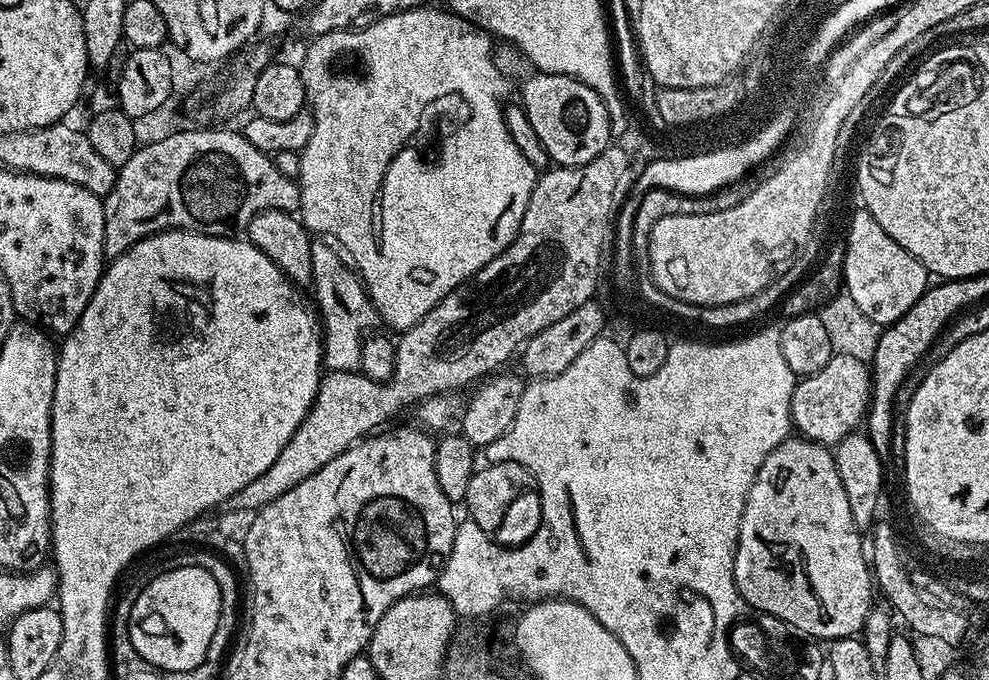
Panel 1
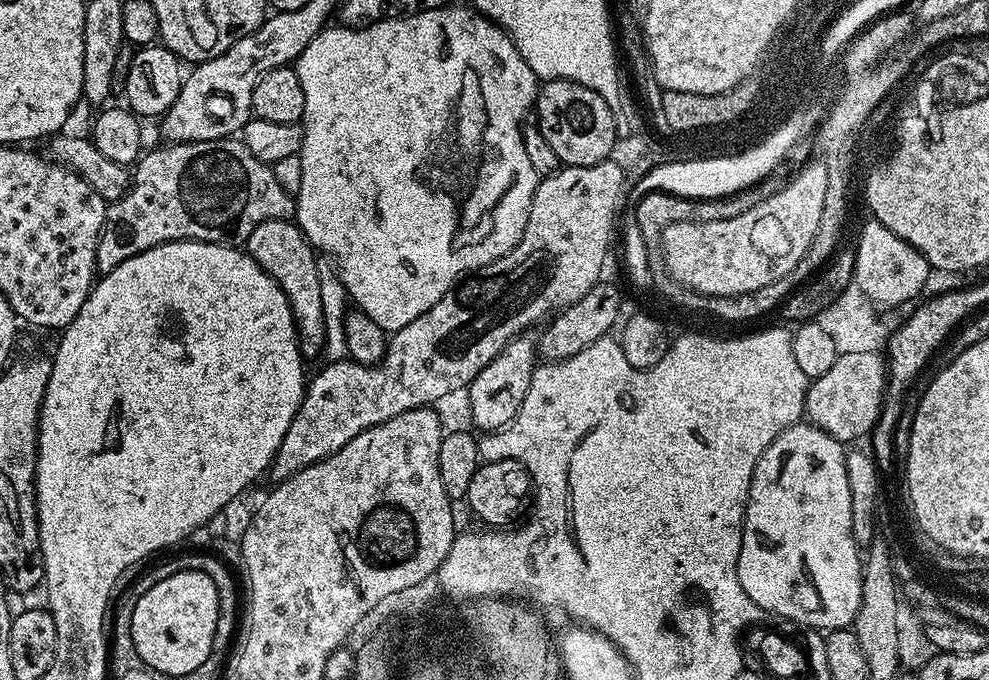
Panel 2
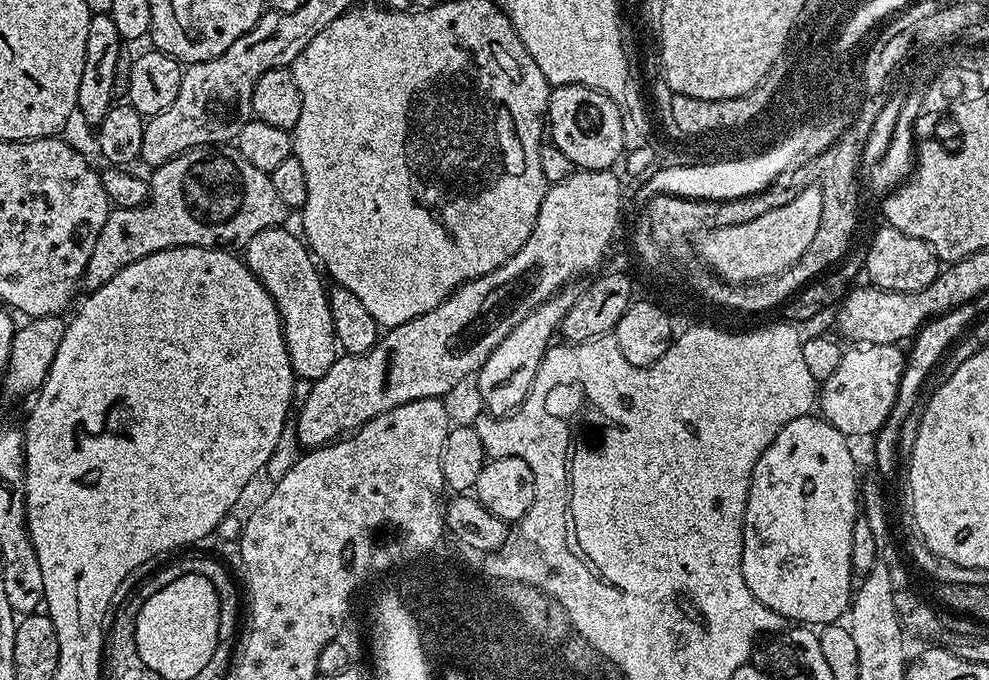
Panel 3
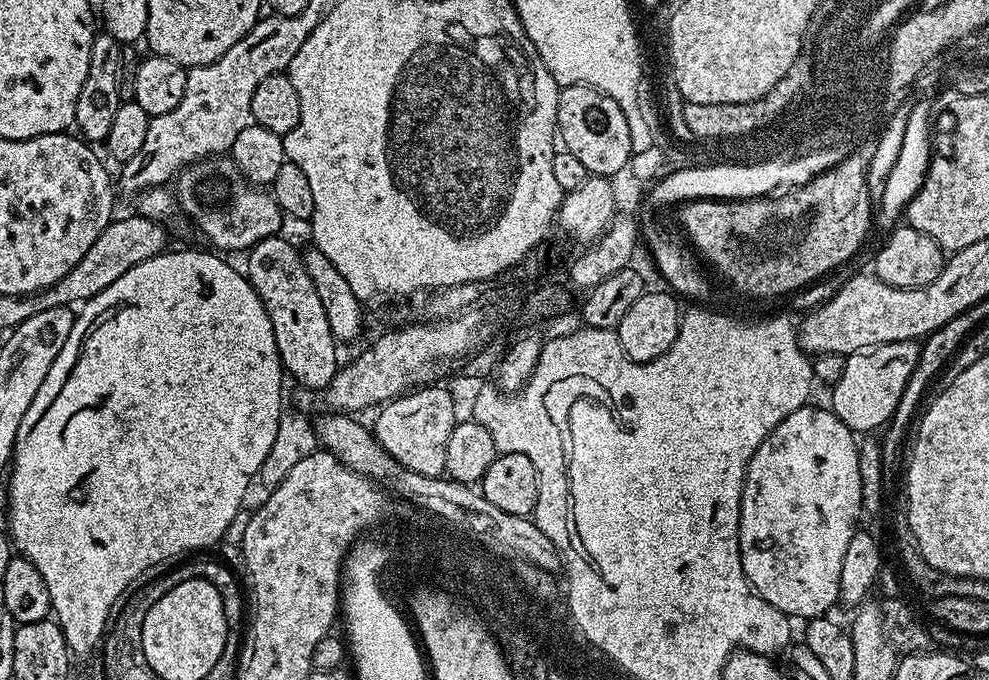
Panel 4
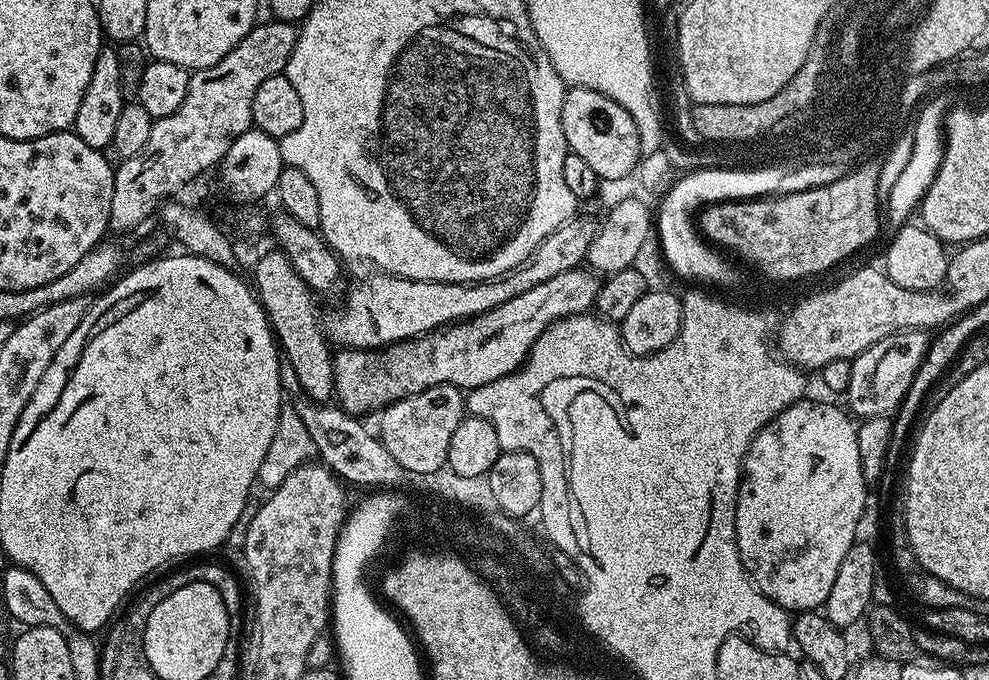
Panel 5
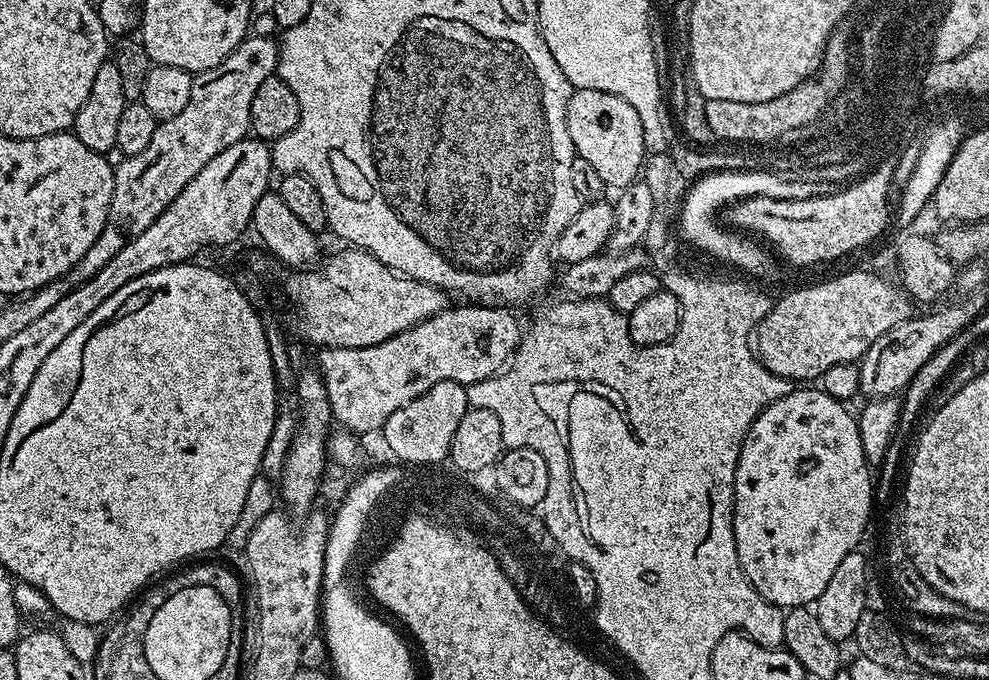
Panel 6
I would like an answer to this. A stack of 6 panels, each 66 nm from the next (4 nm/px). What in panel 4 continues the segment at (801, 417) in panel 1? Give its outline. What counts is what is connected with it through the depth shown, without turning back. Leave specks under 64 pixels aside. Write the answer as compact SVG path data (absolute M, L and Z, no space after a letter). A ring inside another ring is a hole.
M903 340L875 344L865 351L853 352L844 361L842 378L838 378L838 382L830 388L830 407L835 416L853 434L872 434L875 428L883 429L896 412L898 402L906 390L906 382L910 382L910 374L914 374L920 349L921 345L917 341Z

